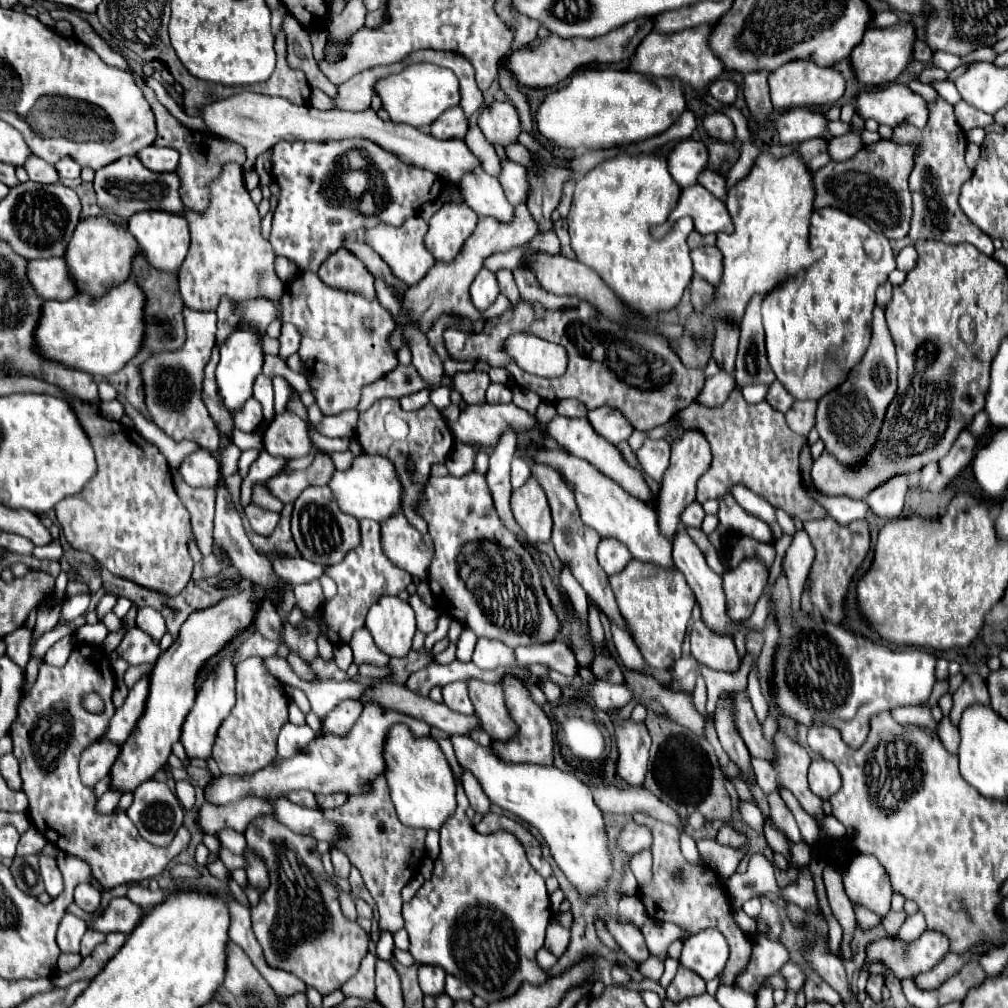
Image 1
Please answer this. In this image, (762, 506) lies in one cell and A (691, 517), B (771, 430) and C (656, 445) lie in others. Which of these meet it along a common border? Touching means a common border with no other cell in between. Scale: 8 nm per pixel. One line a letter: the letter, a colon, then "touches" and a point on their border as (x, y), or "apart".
A: apart
B: touches (753, 491)
C: apart

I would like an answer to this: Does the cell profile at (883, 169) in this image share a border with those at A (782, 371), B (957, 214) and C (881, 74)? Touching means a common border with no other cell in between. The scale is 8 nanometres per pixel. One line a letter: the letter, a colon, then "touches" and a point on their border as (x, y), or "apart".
A: touches (857, 217)
B: touches (908, 179)
C: apart

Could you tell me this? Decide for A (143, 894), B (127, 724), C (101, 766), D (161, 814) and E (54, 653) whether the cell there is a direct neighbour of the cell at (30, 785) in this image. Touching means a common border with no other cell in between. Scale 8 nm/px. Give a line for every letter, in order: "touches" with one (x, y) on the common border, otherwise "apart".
A: touches (136, 882)
B: touches (108, 723)
C: touches (79, 762)
D: touches (147, 840)
E: touches (64, 663)

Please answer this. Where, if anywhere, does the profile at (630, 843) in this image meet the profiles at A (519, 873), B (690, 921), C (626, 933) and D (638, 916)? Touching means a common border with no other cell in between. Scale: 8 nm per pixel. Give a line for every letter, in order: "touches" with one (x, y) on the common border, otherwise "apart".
A: apart
B: touches (646, 826)
C: apart
D: apart

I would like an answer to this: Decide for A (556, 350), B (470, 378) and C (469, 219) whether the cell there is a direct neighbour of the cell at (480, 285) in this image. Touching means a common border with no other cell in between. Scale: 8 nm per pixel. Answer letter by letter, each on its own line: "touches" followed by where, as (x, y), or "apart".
A: apart
B: apart
C: apart

